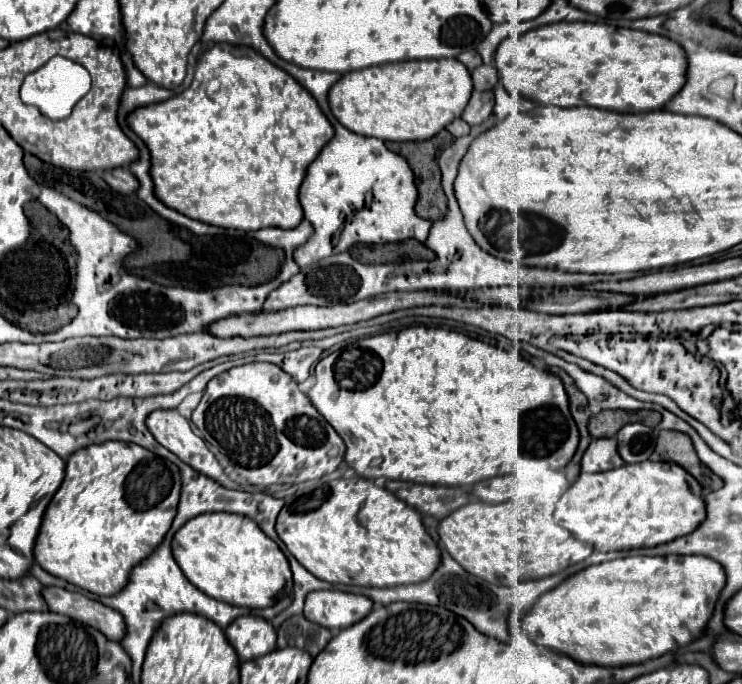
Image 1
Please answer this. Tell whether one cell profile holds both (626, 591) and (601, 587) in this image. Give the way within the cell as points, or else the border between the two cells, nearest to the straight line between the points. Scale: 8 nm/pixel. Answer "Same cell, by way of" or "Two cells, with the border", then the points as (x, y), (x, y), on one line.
Same cell, by way of (626, 596)

